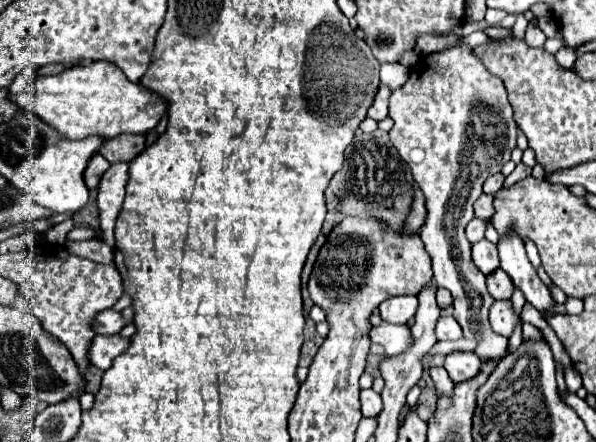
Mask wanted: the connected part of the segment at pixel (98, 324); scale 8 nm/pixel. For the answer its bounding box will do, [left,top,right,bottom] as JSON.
[95,312,127,334]

